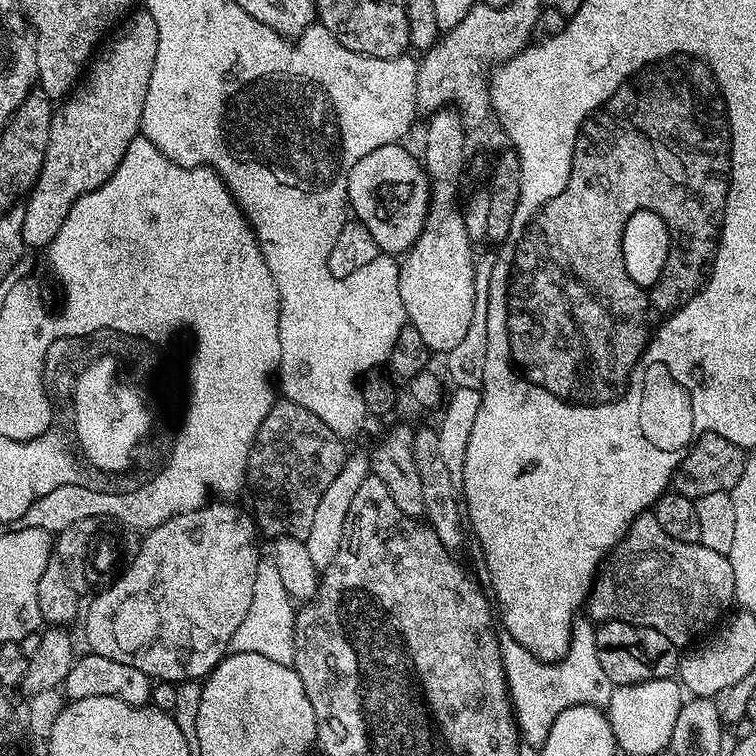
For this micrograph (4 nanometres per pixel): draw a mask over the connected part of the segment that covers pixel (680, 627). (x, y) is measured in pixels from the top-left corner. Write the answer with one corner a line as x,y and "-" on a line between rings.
646,511
632,519
624,537
600,565
592,590
588,593
586,612
593,621
621,620
646,626
658,630
658,634
666,634
666,638
678,646
688,646
703,628
711,629
733,607
735,598
734,566
730,566
725,553
710,550
702,543
687,544
670,538
670,534
658,526
656,515

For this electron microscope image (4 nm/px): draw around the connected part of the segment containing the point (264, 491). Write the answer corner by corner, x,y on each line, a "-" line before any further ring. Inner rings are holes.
277,399
262,422
248,455
247,479
256,491
258,528
271,538
293,536
307,540
314,513
326,486
338,478
346,459
345,441
322,418
292,400

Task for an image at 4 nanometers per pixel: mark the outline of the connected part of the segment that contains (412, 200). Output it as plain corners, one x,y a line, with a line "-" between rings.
397,142
378,146
378,150
370,150
366,158
358,158
354,162
354,170
350,170
348,179
348,202
355,219
370,230
370,238
374,238
377,249
381,253
399,252
404,254
423,232
424,221
428,216
429,199
429,180
422,167
421,161
416,160
404,149
403,143

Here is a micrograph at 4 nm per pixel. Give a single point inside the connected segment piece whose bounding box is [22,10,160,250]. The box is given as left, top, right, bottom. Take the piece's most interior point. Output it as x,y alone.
88,137

